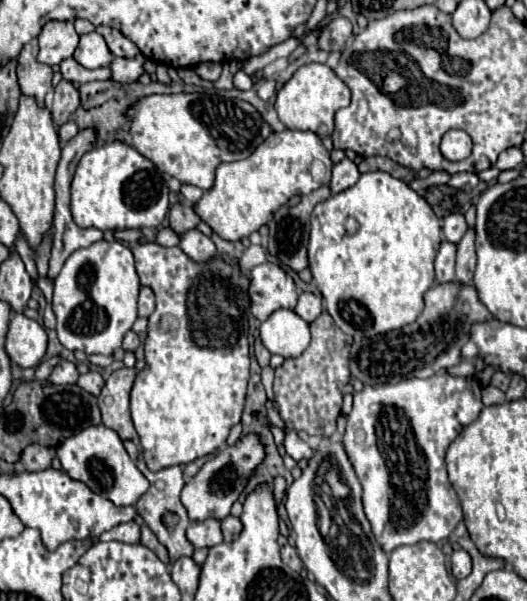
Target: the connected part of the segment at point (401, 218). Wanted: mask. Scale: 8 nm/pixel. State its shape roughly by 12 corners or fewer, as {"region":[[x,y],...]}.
{"region":[[387,172],[311,215],[309,270],[335,324],[411,324],[439,218]]}

